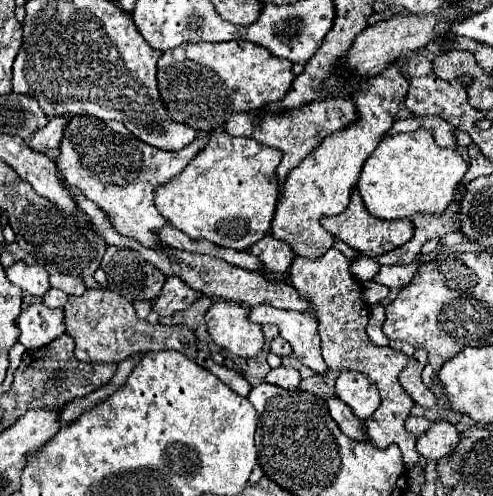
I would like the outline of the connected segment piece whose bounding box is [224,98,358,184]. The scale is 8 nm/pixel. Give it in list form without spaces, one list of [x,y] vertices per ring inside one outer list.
[[[326,98],[322,102],[312,102],[306,104],[304,108],[296,110],[296,112],[286,112],[282,116],[264,116],[258,124],[254,124],[252,120],[258,116],[258,112],[240,112],[240,114],[232,114],[232,118],[228,120],[228,124],[224,126],[224,130],[232,136],[250,136],[266,146],[276,146],[278,150],[284,152],[282,162],[278,164],[278,182],[284,184],[286,176],[316,148],[320,146],[320,142],[338,132],[348,128],[350,124],[354,124],[358,120],[358,110],[356,104],[352,100],[336,100],[336,98]]]

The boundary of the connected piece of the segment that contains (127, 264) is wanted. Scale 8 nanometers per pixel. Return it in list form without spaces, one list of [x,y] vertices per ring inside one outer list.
[[[108,246],[102,258],[102,270],[106,272],[108,290],[118,292],[132,304],[152,300],[156,294],[160,294],[166,280],[166,276],[158,272],[154,264],[140,256],[140,252],[120,246]]]

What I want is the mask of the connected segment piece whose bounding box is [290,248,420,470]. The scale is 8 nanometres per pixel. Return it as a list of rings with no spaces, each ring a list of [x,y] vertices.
[[[330,248],[320,260],[304,260],[296,256],[290,266],[290,276],[294,288],[298,288],[298,292],[312,304],[312,310],[320,320],[322,356],[328,368],[338,372],[346,372],[346,370],[364,372],[380,390],[380,406],[366,420],[366,428],[368,428],[368,436],[372,438],[372,444],[380,450],[388,448],[390,444],[398,444],[406,470],[412,470],[418,464],[420,454],[416,452],[416,436],[406,432],[404,420],[410,416],[410,408],[414,406],[414,402],[398,382],[398,374],[408,364],[408,356],[404,352],[392,350],[390,346],[376,346],[368,338],[366,324],[368,324],[370,306],[362,298],[360,280],[354,280],[350,272],[350,260],[336,248]]]

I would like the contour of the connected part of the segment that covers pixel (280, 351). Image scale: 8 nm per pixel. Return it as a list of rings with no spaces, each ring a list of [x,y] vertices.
[[[276,336],[276,338],[270,342],[270,346],[272,346],[272,352],[274,352],[274,354],[278,354],[280,357],[289,356],[292,354],[290,344],[288,344],[282,336]]]

